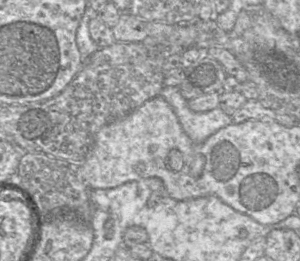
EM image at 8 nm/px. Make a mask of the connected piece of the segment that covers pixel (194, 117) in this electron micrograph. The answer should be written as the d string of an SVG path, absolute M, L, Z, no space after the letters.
M164 86L159 96L172 107L182 129L194 143L203 143L218 130L232 124L231 116L219 107L208 112L193 112L179 87Z

